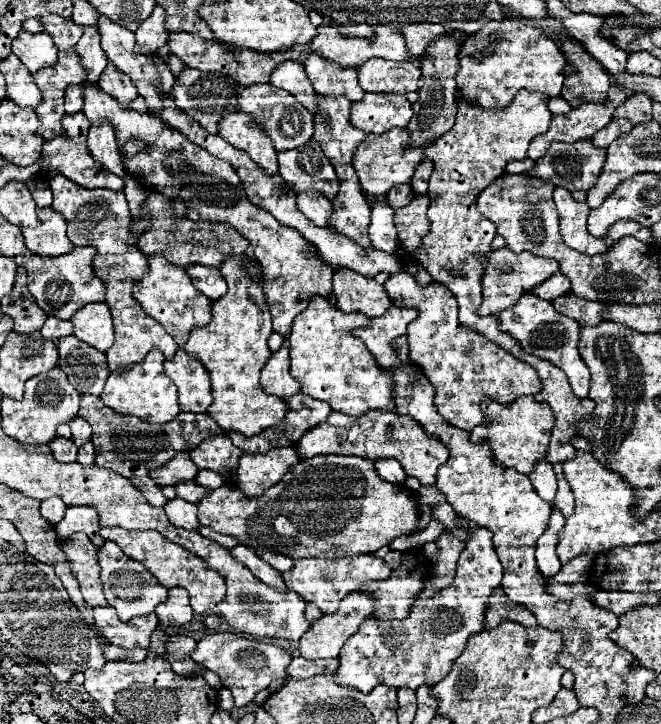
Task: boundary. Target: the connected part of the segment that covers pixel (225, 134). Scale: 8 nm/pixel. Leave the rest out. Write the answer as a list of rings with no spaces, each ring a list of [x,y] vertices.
[[[244,112],[224,116],[224,120],[218,124],[218,136],[244,150],[258,164],[258,168],[264,170],[264,174],[278,174],[278,160],[272,142],[252,124],[252,120],[248,120],[248,116],[244,116]]]

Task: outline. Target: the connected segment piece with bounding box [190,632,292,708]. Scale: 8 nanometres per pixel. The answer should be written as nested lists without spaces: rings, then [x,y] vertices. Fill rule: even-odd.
[[[232,632],[206,634],[202,640],[198,640],[190,658],[220,676],[222,686],[226,686],[234,696],[234,708],[244,708],[254,702],[256,694],[268,688],[272,680],[286,680],[286,668],[292,662],[292,656],[274,644],[254,642]]]

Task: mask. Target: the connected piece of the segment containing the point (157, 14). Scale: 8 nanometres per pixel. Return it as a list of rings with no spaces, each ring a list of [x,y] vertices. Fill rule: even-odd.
[[[156,6],[152,16],[136,30],[136,50],[140,54],[156,52],[160,46],[164,46],[164,34],[164,8]]]

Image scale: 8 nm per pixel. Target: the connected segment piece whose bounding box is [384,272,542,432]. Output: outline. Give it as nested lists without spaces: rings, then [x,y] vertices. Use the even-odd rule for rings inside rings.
[[[398,272],[390,276],[384,288],[394,304],[412,304],[412,308],[420,308],[420,316],[408,326],[408,354],[436,388],[434,404],[438,414],[442,414],[452,426],[472,432],[474,426],[486,424],[480,410],[482,400],[510,404],[518,396],[538,394],[542,390],[542,382],[530,364],[514,358],[482,334],[464,328],[458,322],[456,298],[444,288],[444,284],[418,286],[414,276]]]

